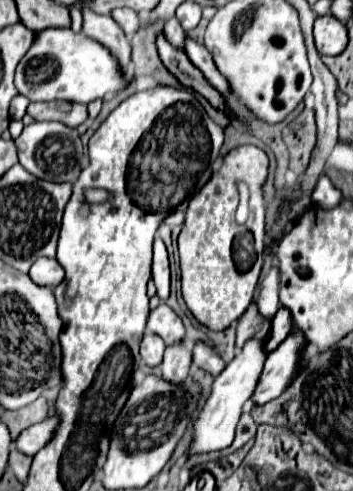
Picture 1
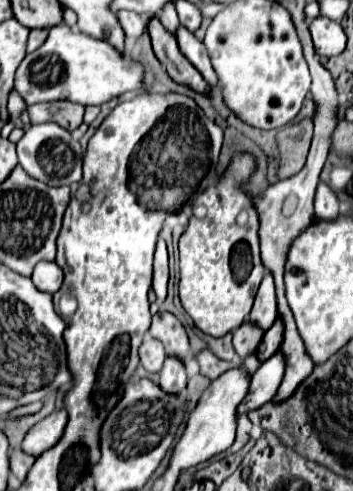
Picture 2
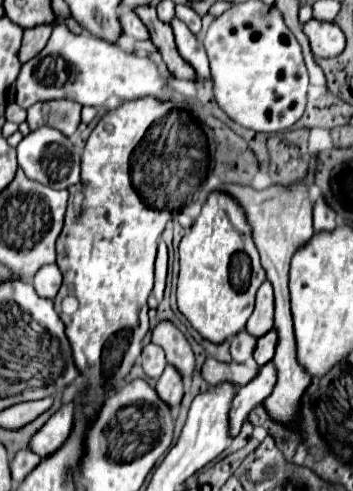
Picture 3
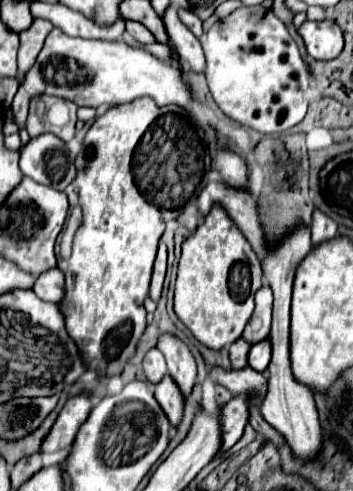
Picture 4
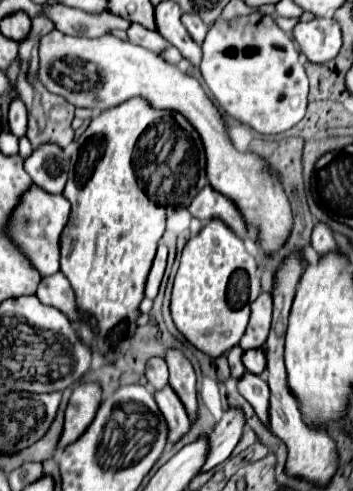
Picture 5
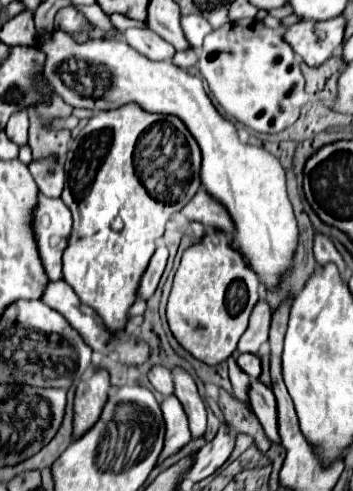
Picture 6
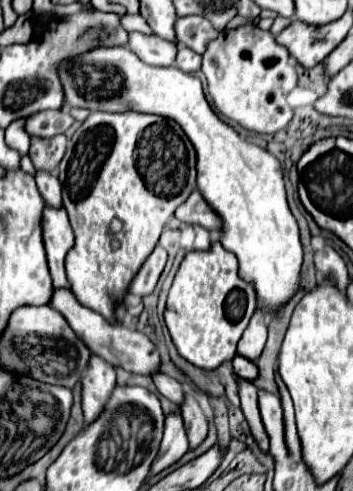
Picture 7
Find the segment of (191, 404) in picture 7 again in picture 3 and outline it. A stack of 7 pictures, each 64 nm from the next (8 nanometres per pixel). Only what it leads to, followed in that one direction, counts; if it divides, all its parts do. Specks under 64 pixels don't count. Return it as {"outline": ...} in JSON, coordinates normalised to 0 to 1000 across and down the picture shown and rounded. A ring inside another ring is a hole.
{"outline":[[[453,656],[431,676],[431,697],[465,713],[470,737],[499,749],[527,778],[550,758],[550,717],[521,680],[493,660]]]}

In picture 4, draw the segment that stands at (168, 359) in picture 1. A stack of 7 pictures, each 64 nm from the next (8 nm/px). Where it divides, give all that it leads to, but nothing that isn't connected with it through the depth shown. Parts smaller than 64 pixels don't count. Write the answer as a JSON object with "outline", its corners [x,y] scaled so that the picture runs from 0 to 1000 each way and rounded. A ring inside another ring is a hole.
{"outline":[[[470,766],[453,782],[442,782],[436,807],[442,807],[448,823],[465,831],[465,843],[476,847],[487,872],[499,876],[521,847],[521,815],[510,802],[510,790],[499,786],[499,778],[482,766]]]}

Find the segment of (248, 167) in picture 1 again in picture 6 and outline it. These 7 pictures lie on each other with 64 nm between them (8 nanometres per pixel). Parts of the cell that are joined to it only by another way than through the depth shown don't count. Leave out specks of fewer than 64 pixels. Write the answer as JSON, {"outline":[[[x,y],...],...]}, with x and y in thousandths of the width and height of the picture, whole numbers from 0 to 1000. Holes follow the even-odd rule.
{"outline":[[[629,473],[578,481],[572,493],[538,501],[499,550],[487,595],[476,607],[470,648],[493,688],[555,733],[612,745],[669,717],[669,701],[703,664],[714,627],[731,615],[737,574],[703,550],[686,521],[652,505],[652,485]],[[657,578],[691,578],[686,595],[657,591]]]}

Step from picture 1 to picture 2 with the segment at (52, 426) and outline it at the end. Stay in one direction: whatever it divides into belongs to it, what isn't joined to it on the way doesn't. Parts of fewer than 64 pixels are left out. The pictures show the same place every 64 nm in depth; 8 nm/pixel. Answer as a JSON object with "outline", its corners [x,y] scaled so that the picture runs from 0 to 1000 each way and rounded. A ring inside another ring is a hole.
{"outline":[[[181,831],[147,839],[136,851],[108,859],[74,884],[74,892],[62,900],[62,916],[91,925],[91,929],[113,929],[136,912],[147,912],[159,904],[159,896],[170,896],[170,888],[181,884],[187,864],[193,864],[193,839]]]}

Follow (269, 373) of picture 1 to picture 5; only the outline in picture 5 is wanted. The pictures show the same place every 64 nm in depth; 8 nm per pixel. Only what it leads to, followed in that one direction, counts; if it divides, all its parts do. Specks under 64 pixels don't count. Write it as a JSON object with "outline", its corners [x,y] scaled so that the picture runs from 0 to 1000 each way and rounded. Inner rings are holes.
{"outline":[[[657,831],[646,839],[635,839],[629,855],[612,864],[606,880],[595,884],[589,896],[589,933],[578,937],[578,949],[567,953],[567,961],[589,961],[606,957],[612,949],[635,945],[657,916],[669,912],[680,888],[691,876],[691,847],[674,831]]]}

